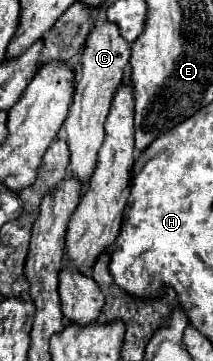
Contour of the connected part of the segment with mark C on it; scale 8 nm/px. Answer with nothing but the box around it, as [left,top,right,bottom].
[63,19,131,185]

